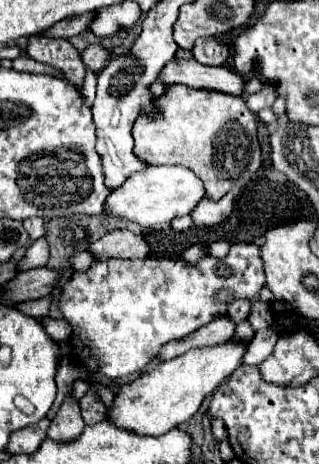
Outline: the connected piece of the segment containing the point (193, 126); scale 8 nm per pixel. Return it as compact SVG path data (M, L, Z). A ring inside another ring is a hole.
M173 84L153 104L157 108L157 116L139 114L133 126L135 154L147 166L179 164L193 170L201 178L205 186L205 196L209 200L219 200L231 188L243 188L261 166L261 148L257 142L257 116L245 106L241 96L231 96L217 90L195 90L189 86Z

